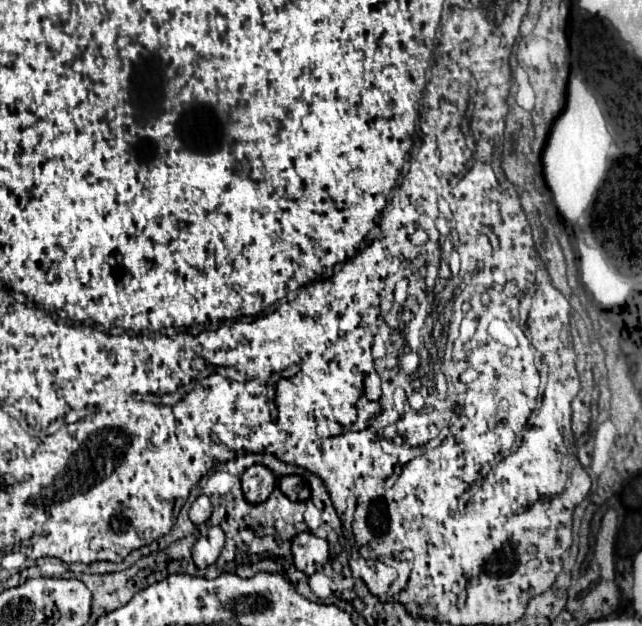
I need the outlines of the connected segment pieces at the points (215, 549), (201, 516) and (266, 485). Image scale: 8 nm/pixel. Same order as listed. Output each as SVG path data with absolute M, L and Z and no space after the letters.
M211 526L207 536L201 536L193 546L193 562L197 564L197 568L211 566L219 558L223 546L225 546L225 534L221 532L221 528Z
M201 494L193 504L191 504L191 510L189 510L189 518L193 520L193 524L201 526L209 520L209 512L211 512L211 500Z
M253 464L241 474L241 484L245 500L249 500L251 504L259 504L265 502L277 486L277 476L267 466Z

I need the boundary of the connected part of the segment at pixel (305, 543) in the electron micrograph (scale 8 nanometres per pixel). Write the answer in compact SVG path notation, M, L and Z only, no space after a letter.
M299 532L291 540L295 568L307 576L315 574L329 560L329 544L311 532Z

